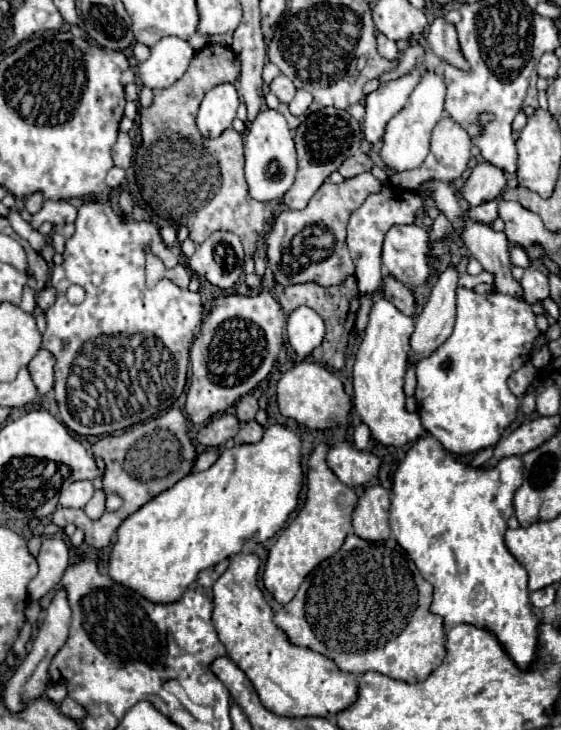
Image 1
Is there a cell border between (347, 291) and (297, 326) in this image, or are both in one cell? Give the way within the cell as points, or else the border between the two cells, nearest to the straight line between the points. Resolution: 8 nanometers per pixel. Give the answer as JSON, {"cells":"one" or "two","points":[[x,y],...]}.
{"cells":"two","points":[[287,315],[290,315],[300,306],[307,306],[315,310],[324,319],[327,326],[327,334],[322,344],[311,353],[310,358]]}

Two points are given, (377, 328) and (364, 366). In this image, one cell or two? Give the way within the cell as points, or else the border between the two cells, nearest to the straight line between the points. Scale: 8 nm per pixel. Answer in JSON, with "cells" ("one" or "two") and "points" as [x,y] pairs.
{"cells":"one","points":[[370,347]]}

